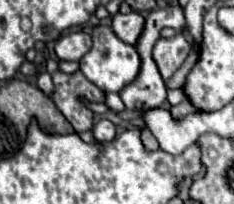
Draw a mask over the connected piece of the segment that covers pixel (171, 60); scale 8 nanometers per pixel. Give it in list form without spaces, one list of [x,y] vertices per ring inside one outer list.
[[[178,33],[172,39],[158,39],[154,45],[154,61],[158,63],[158,69],[164,77],[164,81],[170,81],[170,77],[180,69],[184,59],[190,53],[190,43],[182,33]]]

